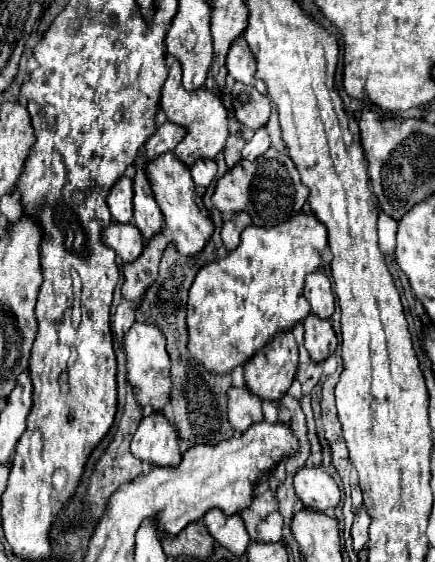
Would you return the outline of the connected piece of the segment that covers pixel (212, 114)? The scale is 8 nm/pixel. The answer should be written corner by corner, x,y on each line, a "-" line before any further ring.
174,61
170,71
168,71
168,79
164,81
160,103
162,103
162,109
166,111
166,115
168,115
168,119
172,123
184,125
188,129
188,135
182,139
182,143
174,151
174,155
180,161
184,161
188,167
192,167
192,163
196,159
202,159
202,157
214,159
224,149
224,143
226,143
226,139
230,135
226,107
222,105
222,99
214,91
208,91
204,87
200,87
196,91
186,91
182,87
182,67
180,67
180,61

